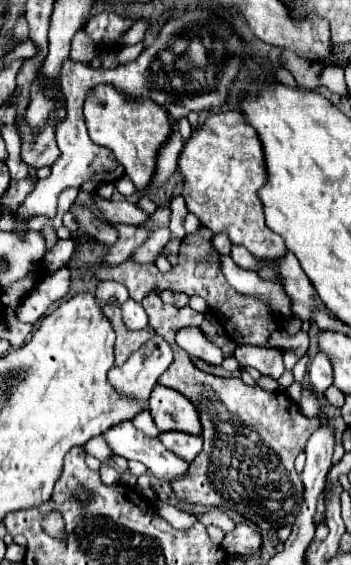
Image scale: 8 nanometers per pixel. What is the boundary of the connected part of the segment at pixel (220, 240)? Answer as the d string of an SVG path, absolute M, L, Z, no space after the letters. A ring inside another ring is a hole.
M214 233L212 245L218 253L230 253L230 239L228 239L226 233Z

